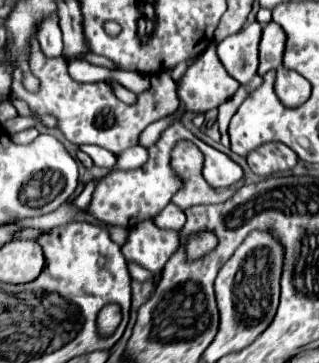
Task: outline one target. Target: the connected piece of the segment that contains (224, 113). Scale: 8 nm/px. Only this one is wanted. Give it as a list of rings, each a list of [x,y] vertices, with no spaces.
[[[256,75],[248,85],[240,85],[238,91],[228,99],[224,101],[220,107],[218,107],[218,127],[220,127],[220,133],[222,133],[222,145],[224,147],[230,147],[230,137],[228,137],[228,125],[230,125],[230,119],[234,115],[234,111],[238,111],[238,107],[242,105],[242,101],[262,83],[262,77]]]

